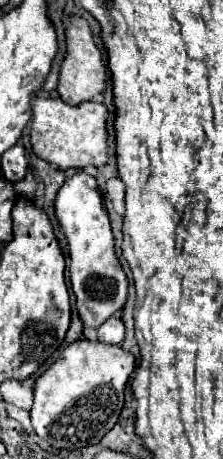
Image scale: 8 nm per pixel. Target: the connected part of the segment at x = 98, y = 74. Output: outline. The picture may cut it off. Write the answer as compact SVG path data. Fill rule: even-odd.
M78 16L70 18L70 24L66 26L66 44L68 44L68 54L62 62L60 80L58 80L60 98L70 106L78 106L82 102L102 96L110 84L108 64L106 64L104 52L100 52L100 48L96 46L96 42L92 38L90 24L84 18L78 18Z

